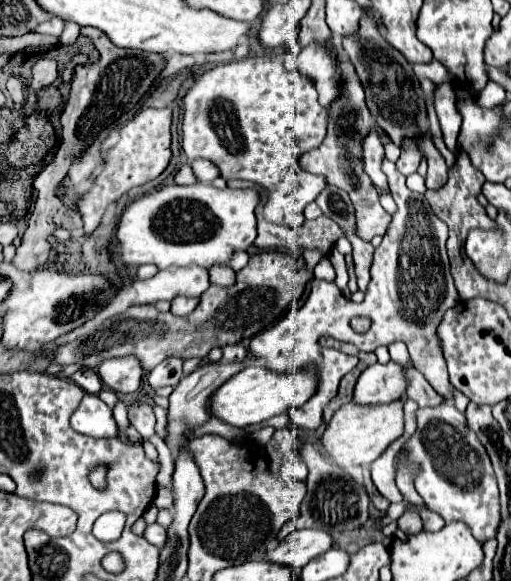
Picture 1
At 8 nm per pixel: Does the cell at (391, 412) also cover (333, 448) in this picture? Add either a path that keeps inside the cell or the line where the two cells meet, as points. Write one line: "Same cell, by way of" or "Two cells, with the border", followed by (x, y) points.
Same cell, by way of (384, 425), (368, 430)

